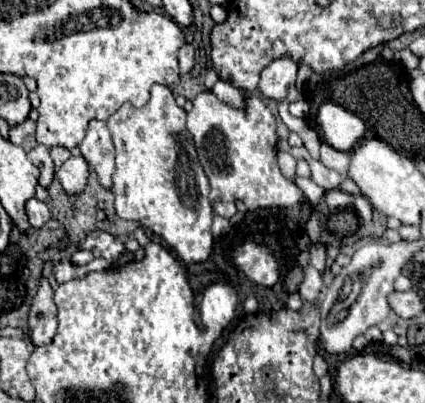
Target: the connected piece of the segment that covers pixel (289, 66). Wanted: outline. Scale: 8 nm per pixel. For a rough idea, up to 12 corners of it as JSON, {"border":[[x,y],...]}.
{"border":[[281,56],[261,72],[259,90],[281,100],[297,82],[297,64]]}

